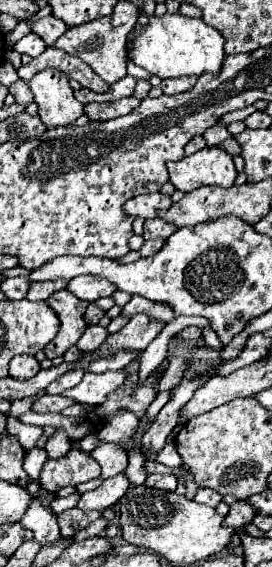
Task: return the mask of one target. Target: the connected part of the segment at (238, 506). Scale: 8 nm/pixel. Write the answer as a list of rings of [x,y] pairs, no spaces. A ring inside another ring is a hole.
[[[237,500],[233,506],[231,506],[231,510],[229,510],[229,514],[227,514],[227,518],[225,518],[225,522],[223,524],[227,524],[229,528],[241,528],[241,526],[245,526],[245,524],[251,524],[253,522],[253,518],[255,518],[255,508],[247,502],[247,500]]]

